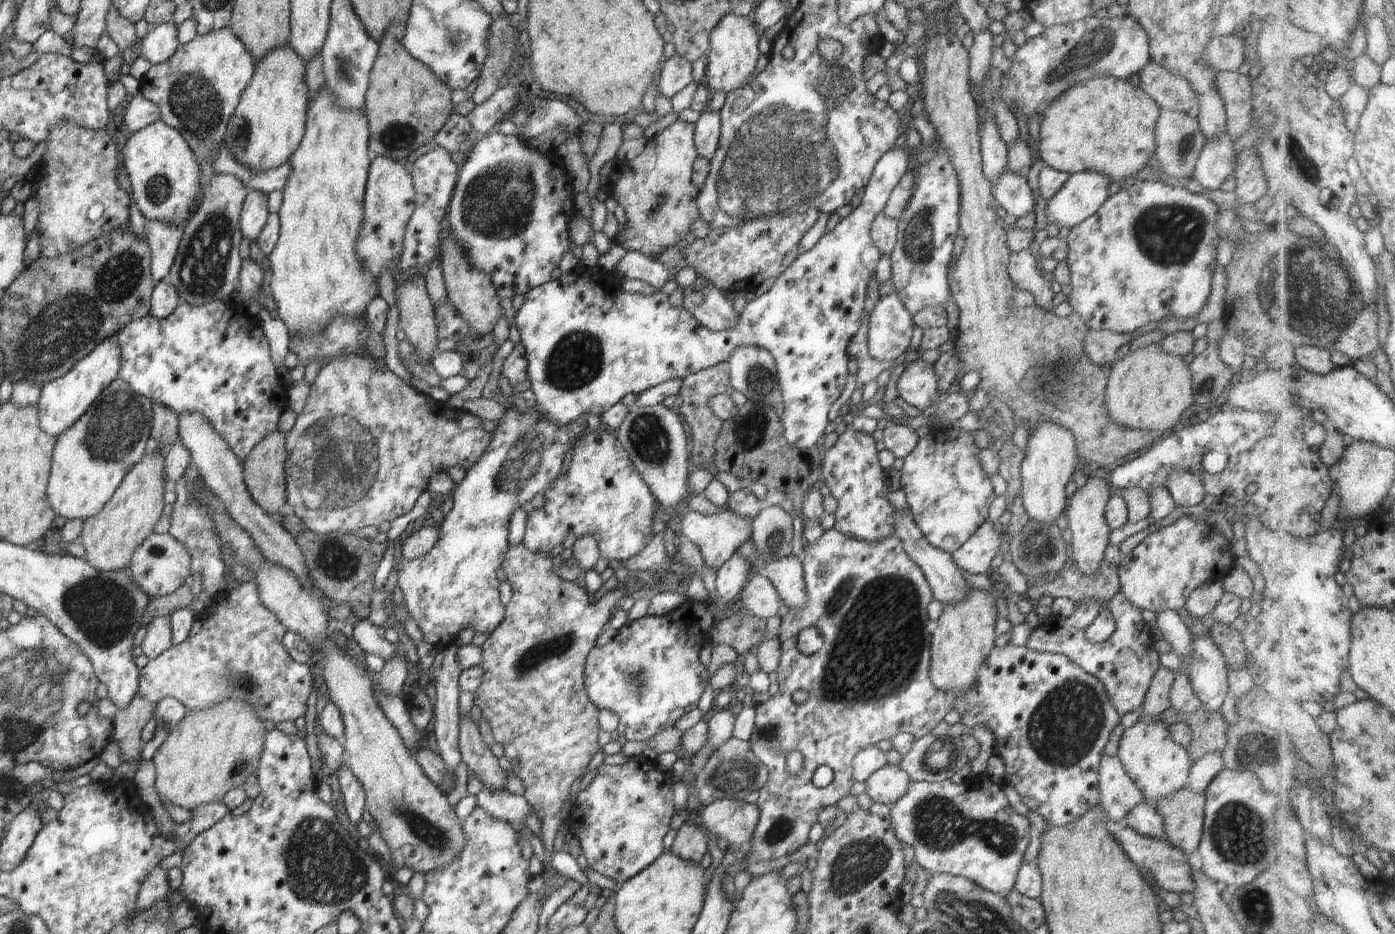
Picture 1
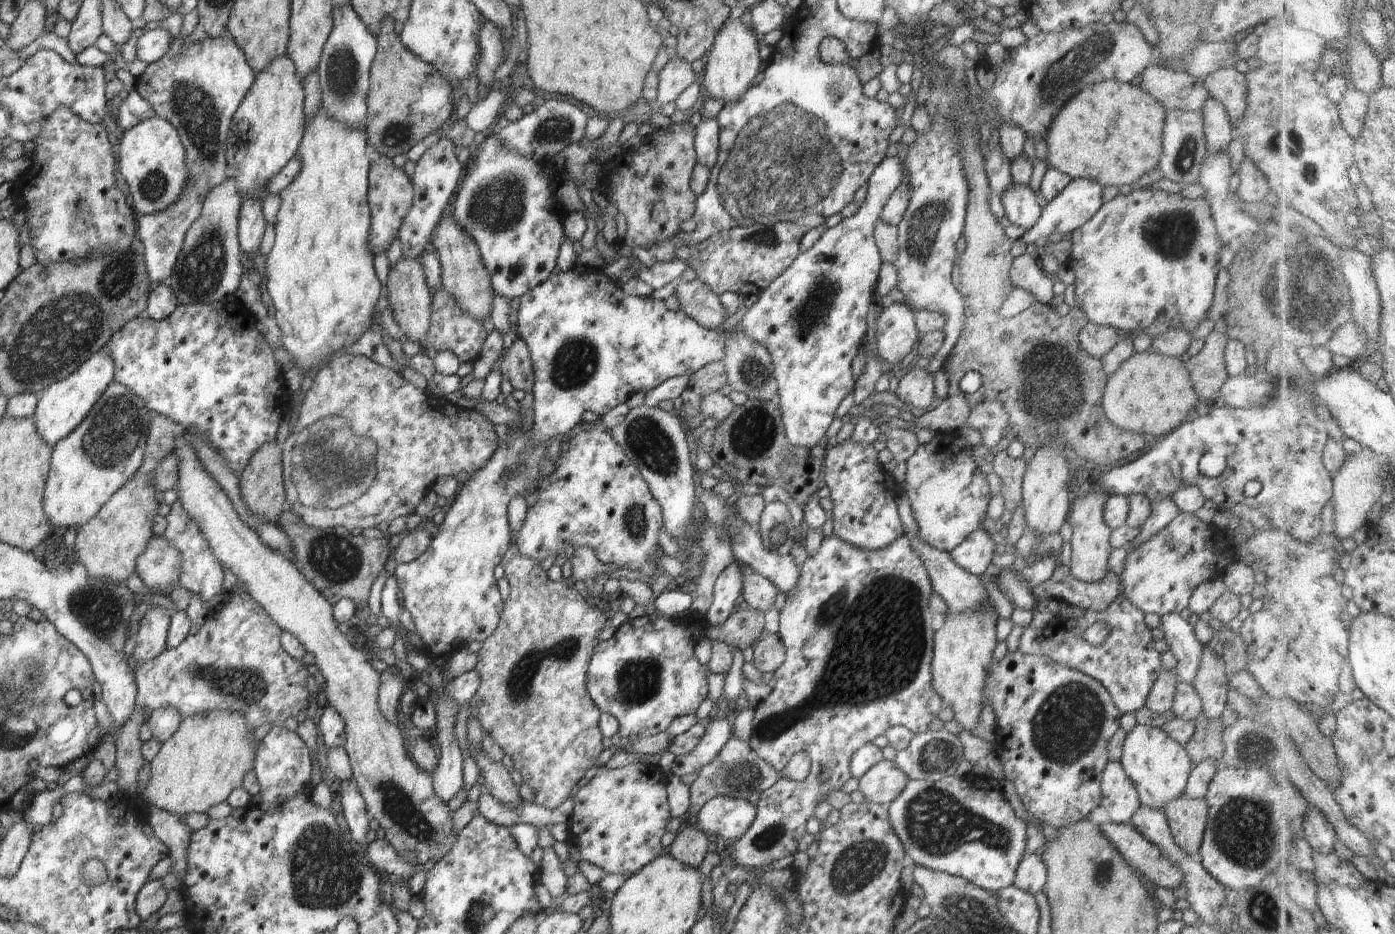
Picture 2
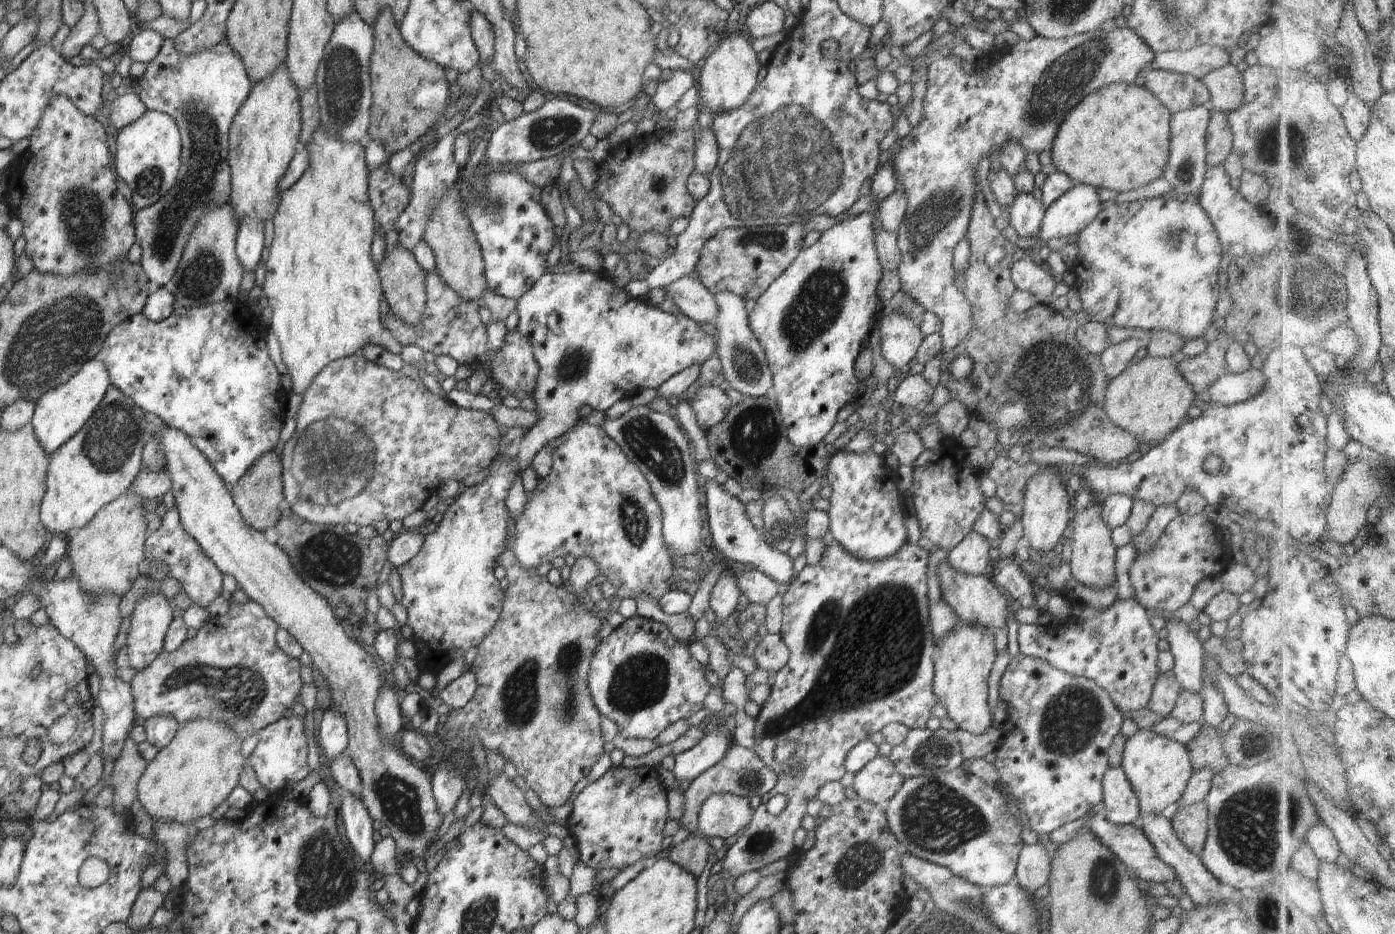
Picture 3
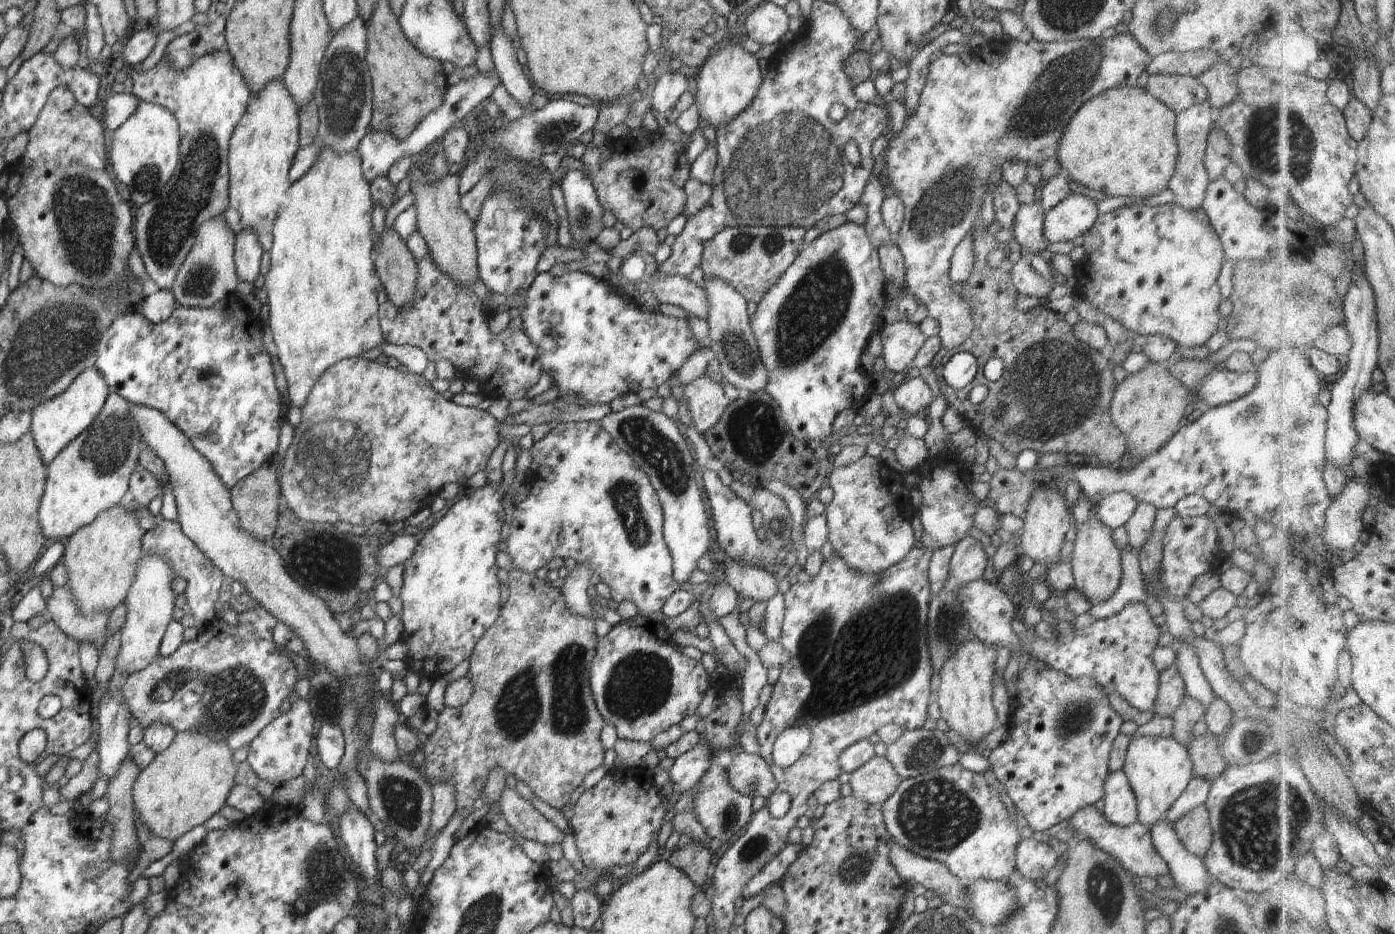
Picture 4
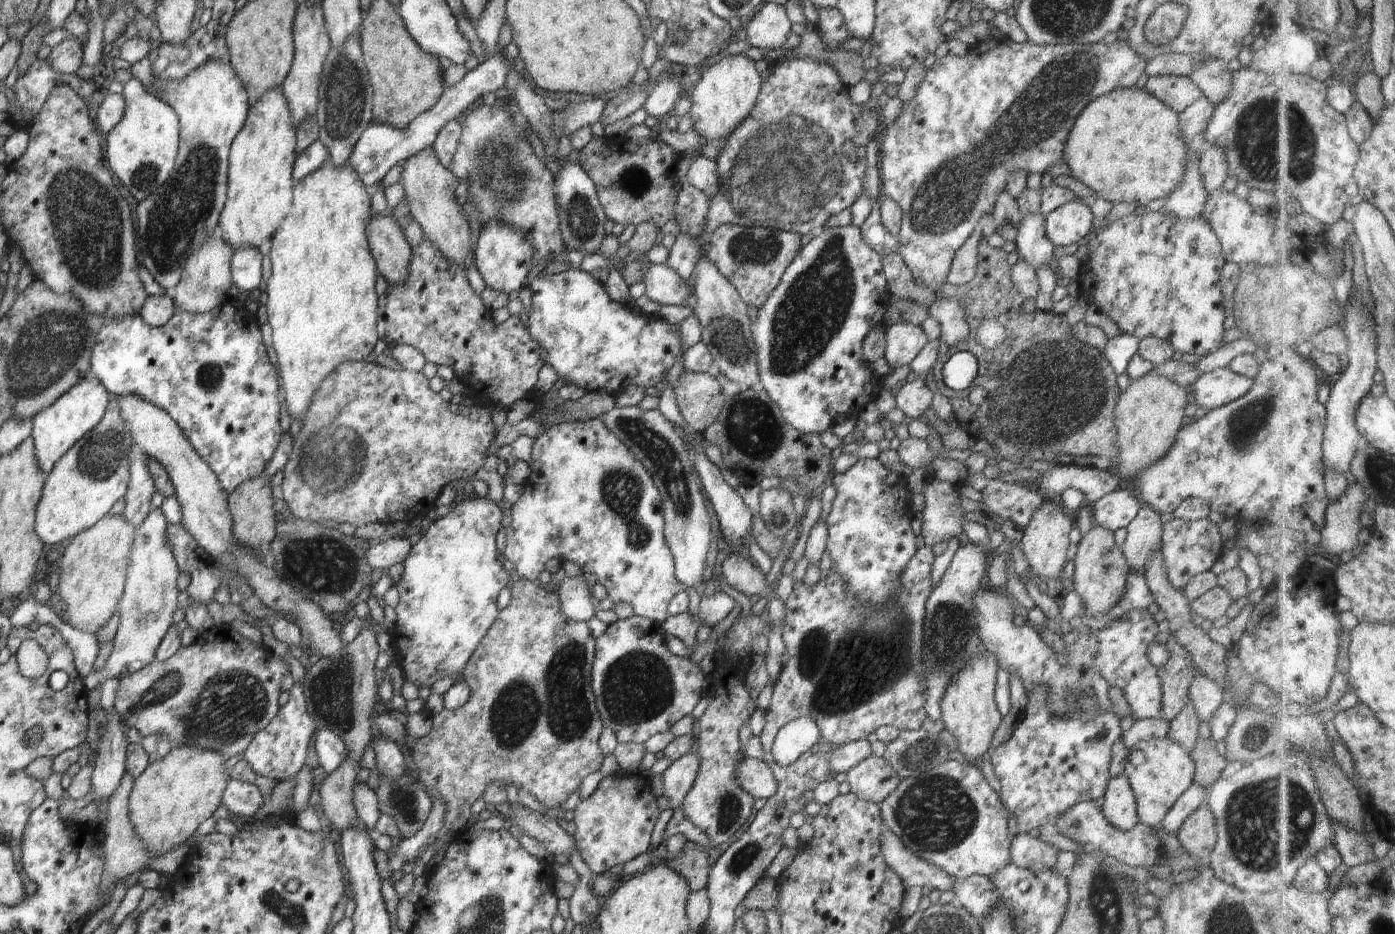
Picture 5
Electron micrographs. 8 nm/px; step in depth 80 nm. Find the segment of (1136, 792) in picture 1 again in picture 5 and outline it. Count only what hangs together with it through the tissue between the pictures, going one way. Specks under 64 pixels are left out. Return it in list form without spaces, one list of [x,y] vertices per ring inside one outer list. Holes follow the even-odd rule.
[[[1125,773],[1111,777],[1103,797],[1101,809],[1112,826],[1127,831],[1139,823],[1135,794]]]

